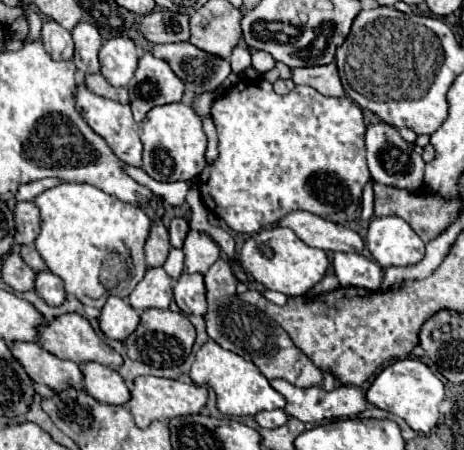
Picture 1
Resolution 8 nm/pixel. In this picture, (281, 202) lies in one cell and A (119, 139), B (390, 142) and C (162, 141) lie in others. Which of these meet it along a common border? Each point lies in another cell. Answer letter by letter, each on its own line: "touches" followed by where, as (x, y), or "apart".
A: apart
B: touches (365, 153)
C: touches (200, 173)

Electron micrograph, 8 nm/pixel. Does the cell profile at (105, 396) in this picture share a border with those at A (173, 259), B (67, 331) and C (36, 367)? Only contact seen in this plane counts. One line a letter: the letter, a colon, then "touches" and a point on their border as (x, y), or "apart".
A: apart
B: touches (99, 363)
C: touches (81, 376)

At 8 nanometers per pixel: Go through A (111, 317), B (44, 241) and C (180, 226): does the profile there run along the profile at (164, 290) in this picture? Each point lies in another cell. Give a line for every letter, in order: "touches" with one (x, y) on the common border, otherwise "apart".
A: touches (132, 306)
B: touches (138, 282)
C: apart

